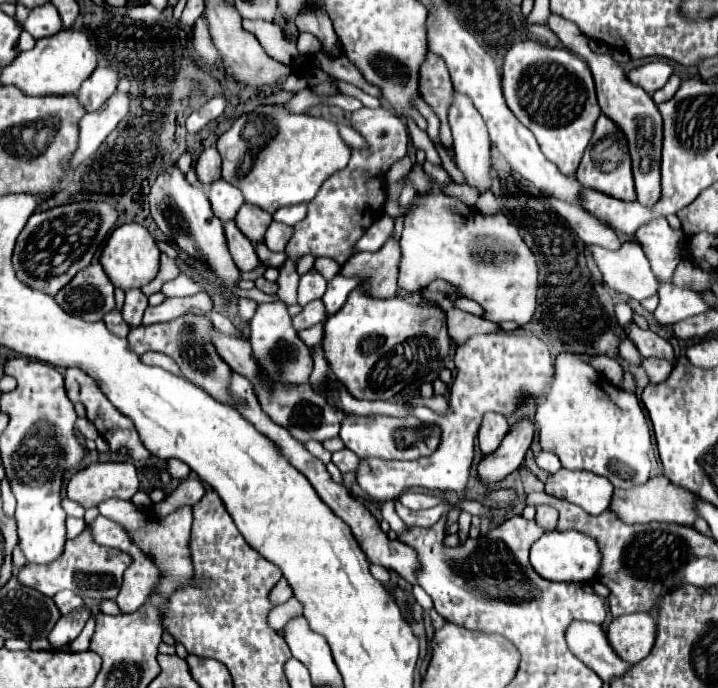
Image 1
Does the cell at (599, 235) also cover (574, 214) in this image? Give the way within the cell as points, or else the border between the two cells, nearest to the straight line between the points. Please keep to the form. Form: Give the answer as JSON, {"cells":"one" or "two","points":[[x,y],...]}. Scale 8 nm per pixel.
{"cells":"one","points":[[586,223]]}

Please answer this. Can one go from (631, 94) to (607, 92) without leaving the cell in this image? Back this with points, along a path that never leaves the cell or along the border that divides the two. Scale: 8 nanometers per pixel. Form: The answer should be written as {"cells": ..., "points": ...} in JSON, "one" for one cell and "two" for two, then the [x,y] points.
{"cells":"one","points":[[615,86]]}

